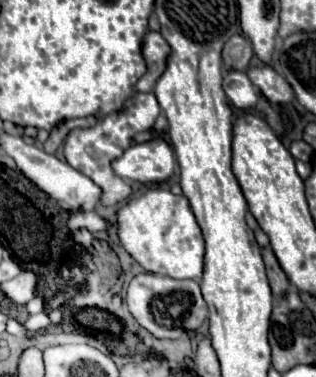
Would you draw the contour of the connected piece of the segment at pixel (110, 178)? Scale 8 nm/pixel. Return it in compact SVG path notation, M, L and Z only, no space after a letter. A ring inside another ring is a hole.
M137 94L135 100L129 102L125 112L113 112L109 116L105 116L101 122L97 122L93 128L85 128L85 130L73 130L67 140L65 140L65 158L67 162L79 170L81 174L85 174L87 178L91 178L99 188L101 188L101 198L99 204L101 206L115 206L123 200L127 200L131 196L131 186L119 178L113 172L113 162L117 158L123 156L123 152L131 146L131 136L137 132L145 132L153 126L153 122L157 120L161 108L159 102L153 94Z

